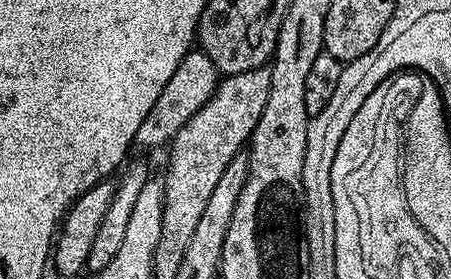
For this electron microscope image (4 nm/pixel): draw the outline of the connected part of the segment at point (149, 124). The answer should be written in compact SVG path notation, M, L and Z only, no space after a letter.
M191 50L182 59L180 66L176 66L176 74L168 78L168 86L164 86L164 91L160 93L160 98L156 98L156 106L148 110L148 118L140 122L140 130L136 130L134 144L142 148L162 148L165 149L173 140L174 136L182 127L188 123L212 98L212 94L218 88L220 73L218 67L200 50Z

